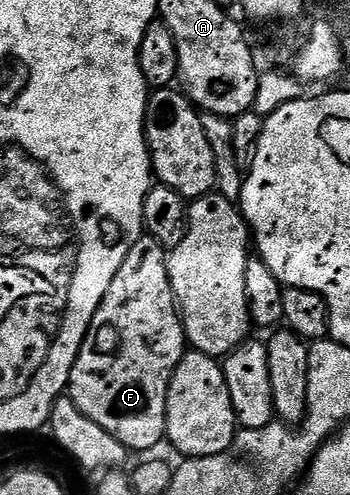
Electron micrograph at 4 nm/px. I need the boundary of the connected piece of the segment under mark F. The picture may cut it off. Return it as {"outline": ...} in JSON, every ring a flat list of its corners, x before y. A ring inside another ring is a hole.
{"outline":[[141,235,134,243,134,247,130,247,130,255,126,255,126,263,122,263,122,267,118,267,118,275,114,275,114,283,110,283,110,291,106,291,106,299,102,299,102,307,98,307,98,315,94,315,94,319,90,323,90,331,82,343,82,351,74,363,74,371,68,380,67,396,71,397,82,415,88,416,98,427,104,428,114,439,120,440,129,451,152,449,159,441,163,442,165,440,168,431,166,427,166,403,168,402,168,392,172,382,172,372,176,370,178,363,186,352,184,322,172,290,172,280,168,270,169,256,169,250,165,249,162,243,158,243,153,237,147,235]]}

